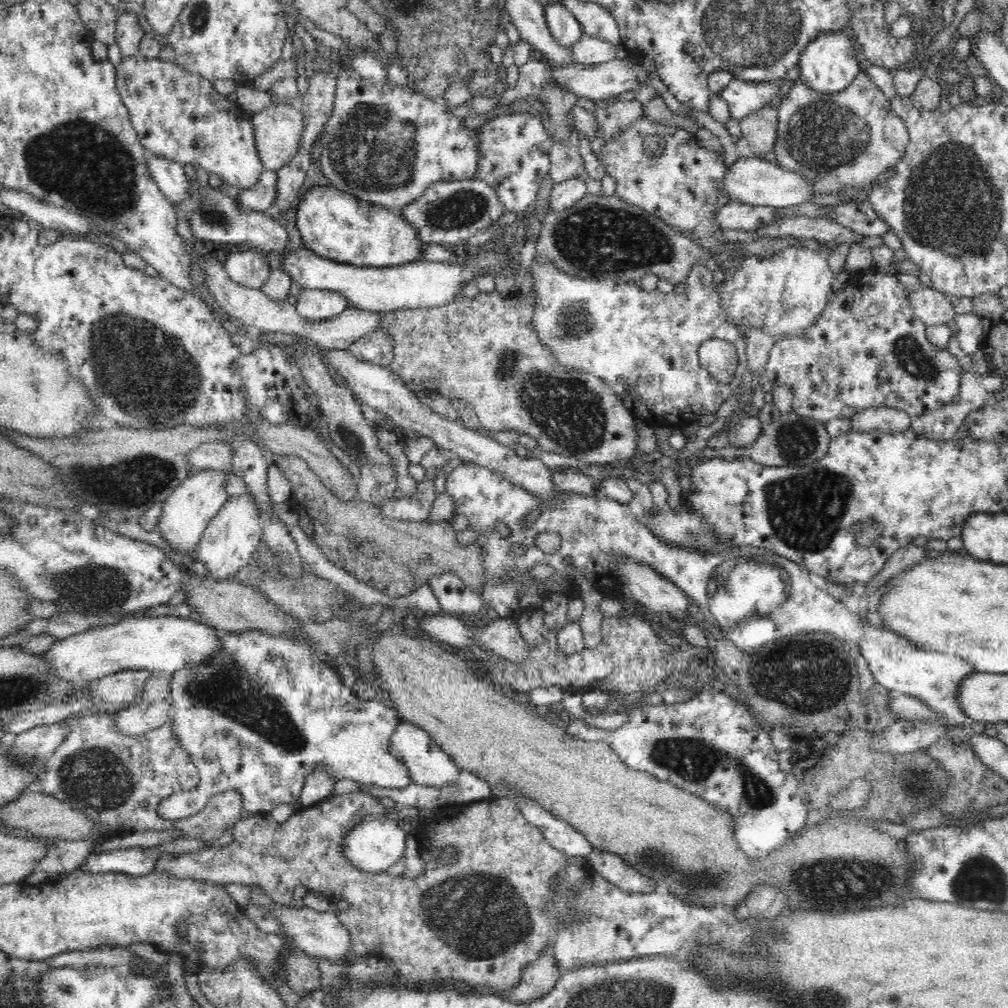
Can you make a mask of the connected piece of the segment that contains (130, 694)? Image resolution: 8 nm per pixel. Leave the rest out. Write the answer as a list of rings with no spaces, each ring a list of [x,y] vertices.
[[[146,670],[119,671],[94,680],[88,686],[94,703],[104,709],[128,707],[139,701],[140,692],[151,673]]]

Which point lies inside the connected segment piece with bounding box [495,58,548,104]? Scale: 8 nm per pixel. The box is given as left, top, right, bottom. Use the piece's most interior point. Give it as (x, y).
(532, 76)

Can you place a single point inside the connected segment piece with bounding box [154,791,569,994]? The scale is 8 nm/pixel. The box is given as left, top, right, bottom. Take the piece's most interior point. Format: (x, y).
(478, 922)

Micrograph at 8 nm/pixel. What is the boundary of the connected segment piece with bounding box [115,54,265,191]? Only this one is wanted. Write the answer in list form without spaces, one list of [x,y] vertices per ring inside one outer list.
[[[140,54],[126,56],[116,67],[116,89],[130,111],[130,120],[140,137],[148,155],[158,155],[182,166],[198,163],[206,173],[221,177],[225,184],[237,189],[252,189],[259,184],[265,172],[263,163],[255,145],[252,113],[245,111],[235,101],[228,101],[214,88],[213,81],[202,78],[196,73],[190,73],[176,62],[162,59],[149,59]]]

